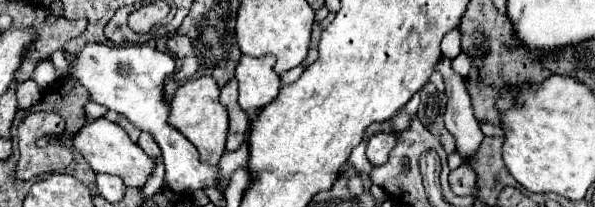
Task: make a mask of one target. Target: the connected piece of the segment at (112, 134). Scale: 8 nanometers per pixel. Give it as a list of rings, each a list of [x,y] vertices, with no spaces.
[[[99,118],[95,122],[85,124],[81,128],[81,132],[73,138],[73,142],[75,142],[75,148],[87,160],[87,164],[93,168],[93,172],[119,176],[119,178],[123,178],[123,182],[127,186],[143,188],[145,182],[149,180],[149,176],[153,174],[155,158],[147,156],[135,142],[131,142],[129,134],[121,126],[117,126],[117,124],[113,124],[113,122],[105,120],[105,118]]]

